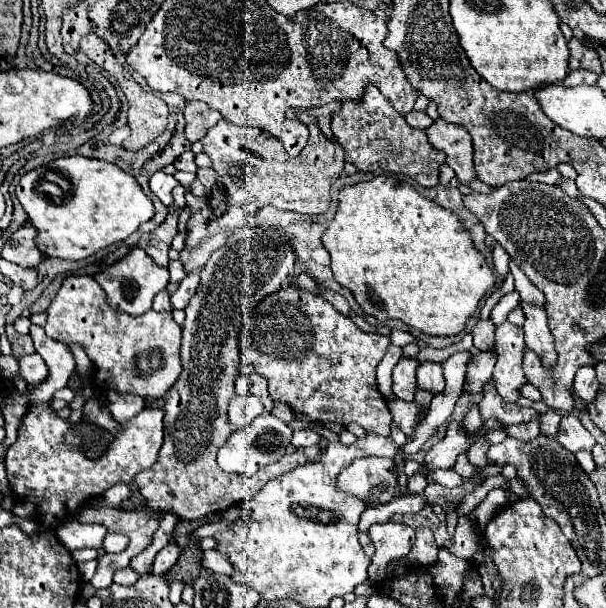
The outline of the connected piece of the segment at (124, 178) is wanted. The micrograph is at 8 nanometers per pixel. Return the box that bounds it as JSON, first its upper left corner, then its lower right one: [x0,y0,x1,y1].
[16,156,154,260]

